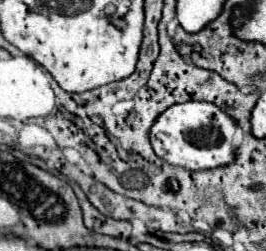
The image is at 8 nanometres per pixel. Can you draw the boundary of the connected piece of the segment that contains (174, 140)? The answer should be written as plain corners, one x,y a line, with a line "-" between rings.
187,101
169,107
155,125
151,127
151,145
157,157
165,159
171,165
201,171
201,169
215,169
235,161
235,149
231,141
231,131
237,129
233,117
221,111
217,105
207,101

